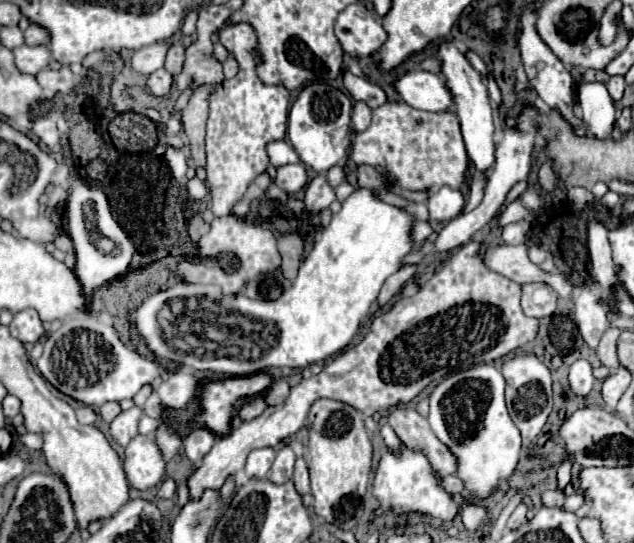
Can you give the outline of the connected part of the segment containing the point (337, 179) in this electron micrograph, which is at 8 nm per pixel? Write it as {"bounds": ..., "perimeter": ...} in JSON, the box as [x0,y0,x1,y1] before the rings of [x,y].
{"bounds":[327,164,347,188],"perimeter":[[[341,164],[333,166],[333,168],[327,172],[327,180],[329,180],[329,184],[331,184],[333,188],[337,188],[337,186],[345,180],[345,176],[347,176],[347,172],[345,172],[345,166],[341,166]]]}

